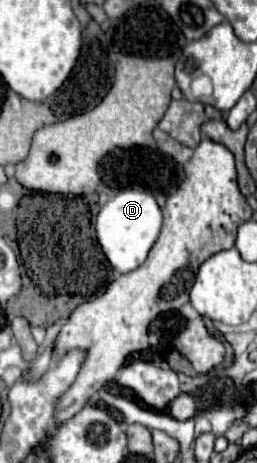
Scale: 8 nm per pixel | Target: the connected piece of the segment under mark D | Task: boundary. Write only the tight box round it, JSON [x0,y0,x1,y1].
[95,188,163,272]

